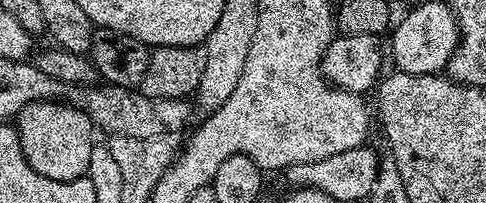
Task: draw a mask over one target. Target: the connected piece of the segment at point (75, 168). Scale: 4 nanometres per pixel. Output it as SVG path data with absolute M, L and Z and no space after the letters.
M61 99L39 101L22 109L16 118L16 128L24 159L28 159L30 166L40 175L57 181L71 181L86 176L96 144L96 126L84 111L75 105L67 105Z

